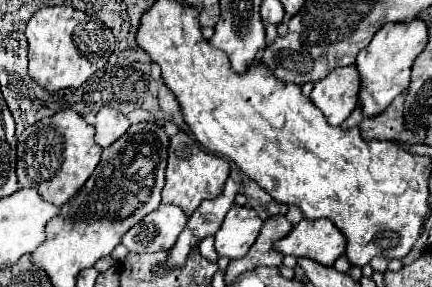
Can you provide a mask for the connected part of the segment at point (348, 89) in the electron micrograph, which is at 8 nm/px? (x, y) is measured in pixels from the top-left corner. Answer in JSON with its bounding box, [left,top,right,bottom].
[310,67,358,127]

